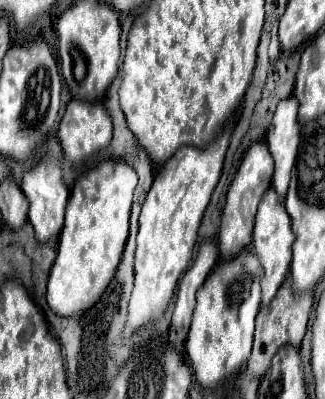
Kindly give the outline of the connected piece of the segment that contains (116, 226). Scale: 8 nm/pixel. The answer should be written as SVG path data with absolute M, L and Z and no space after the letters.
M103 160L77 178L65 210L57 258L47 282L47 304L55 314L83 314L101 298L113 280L129 236L129 210L135 186L137 174L123 160Z

